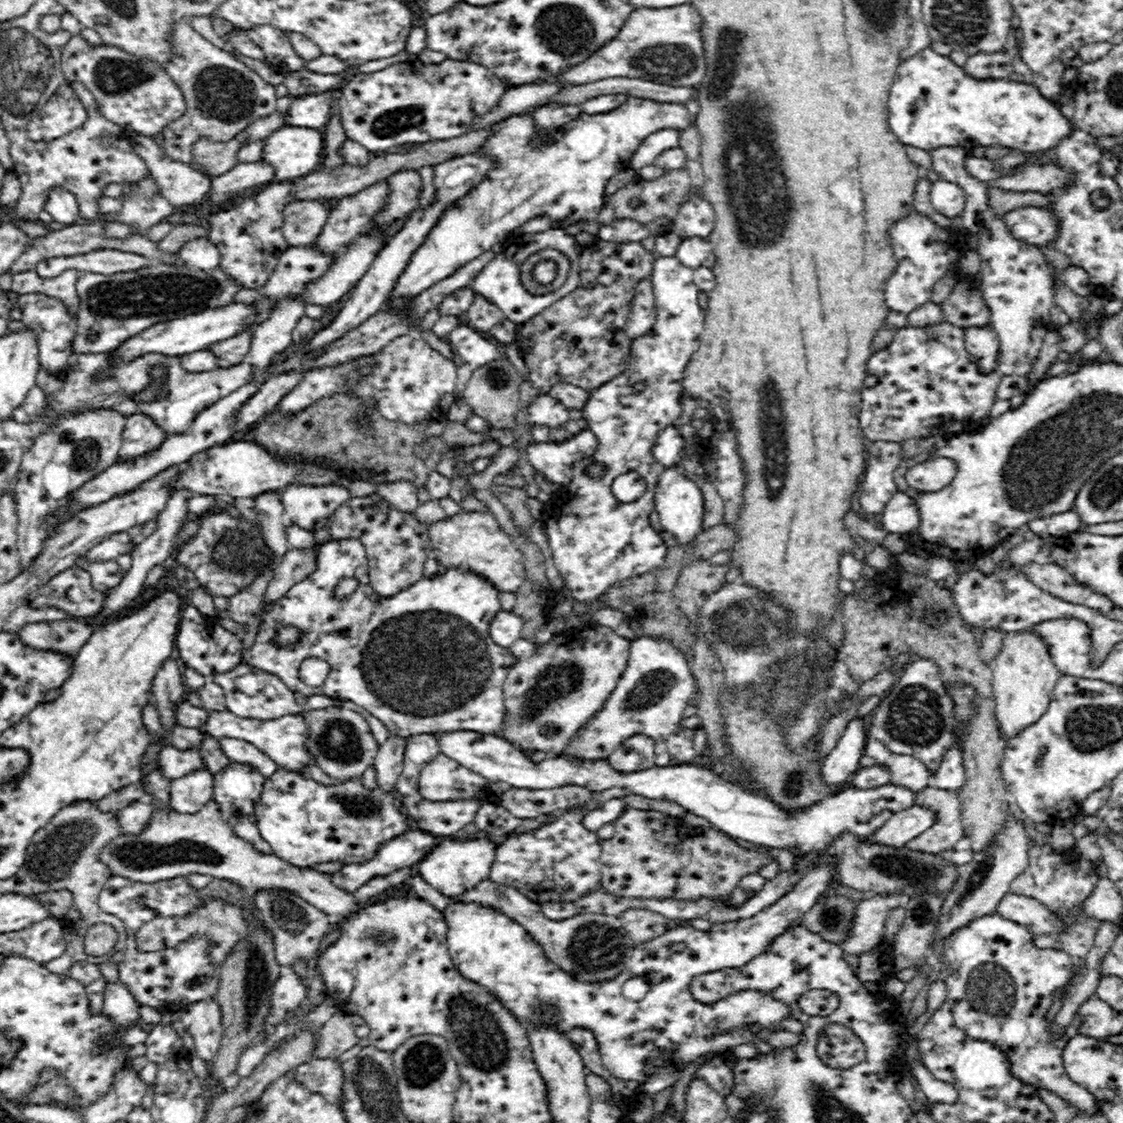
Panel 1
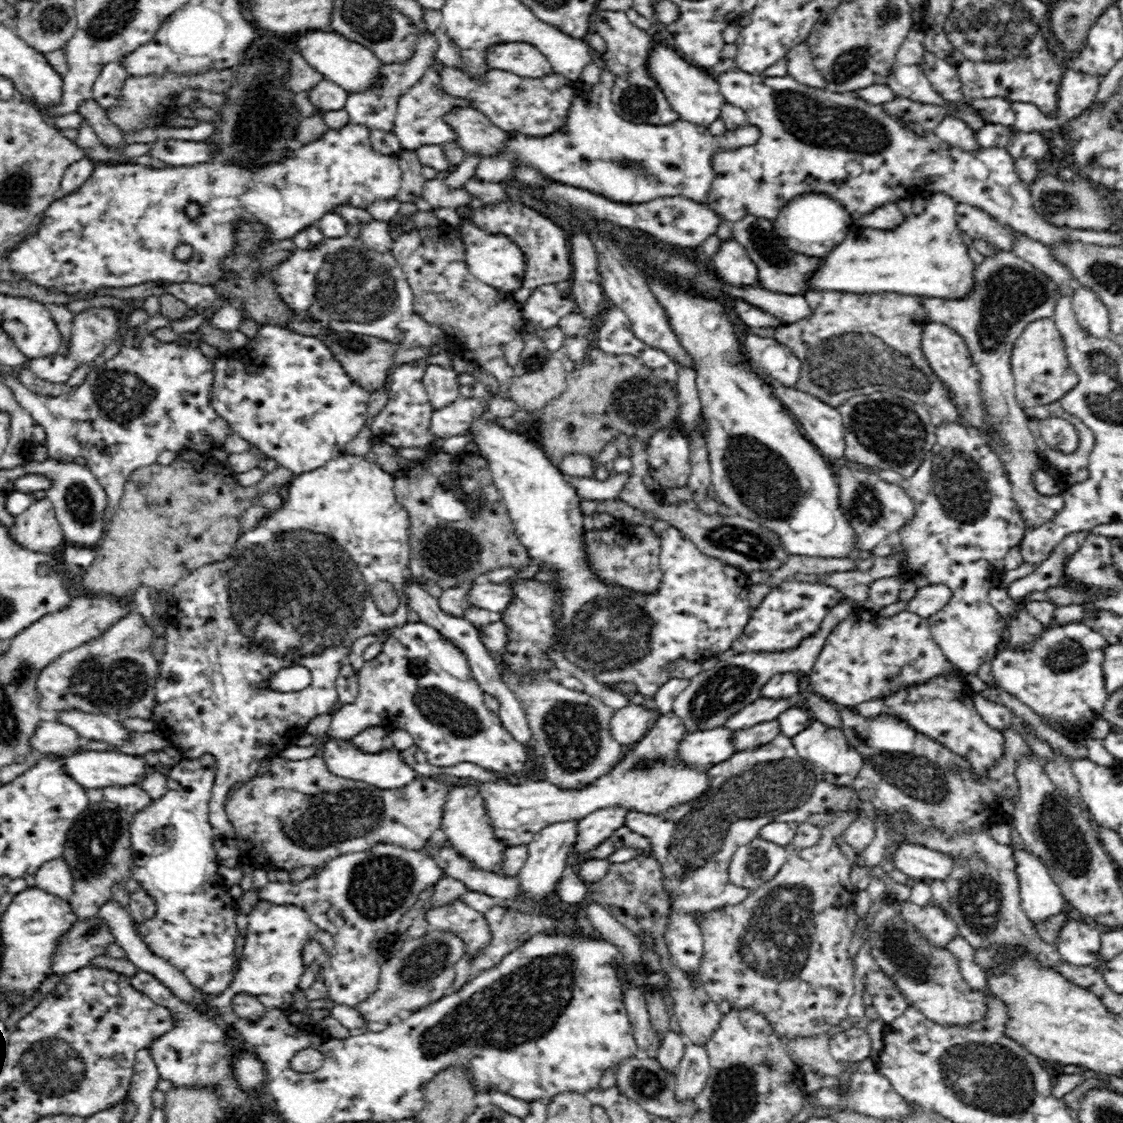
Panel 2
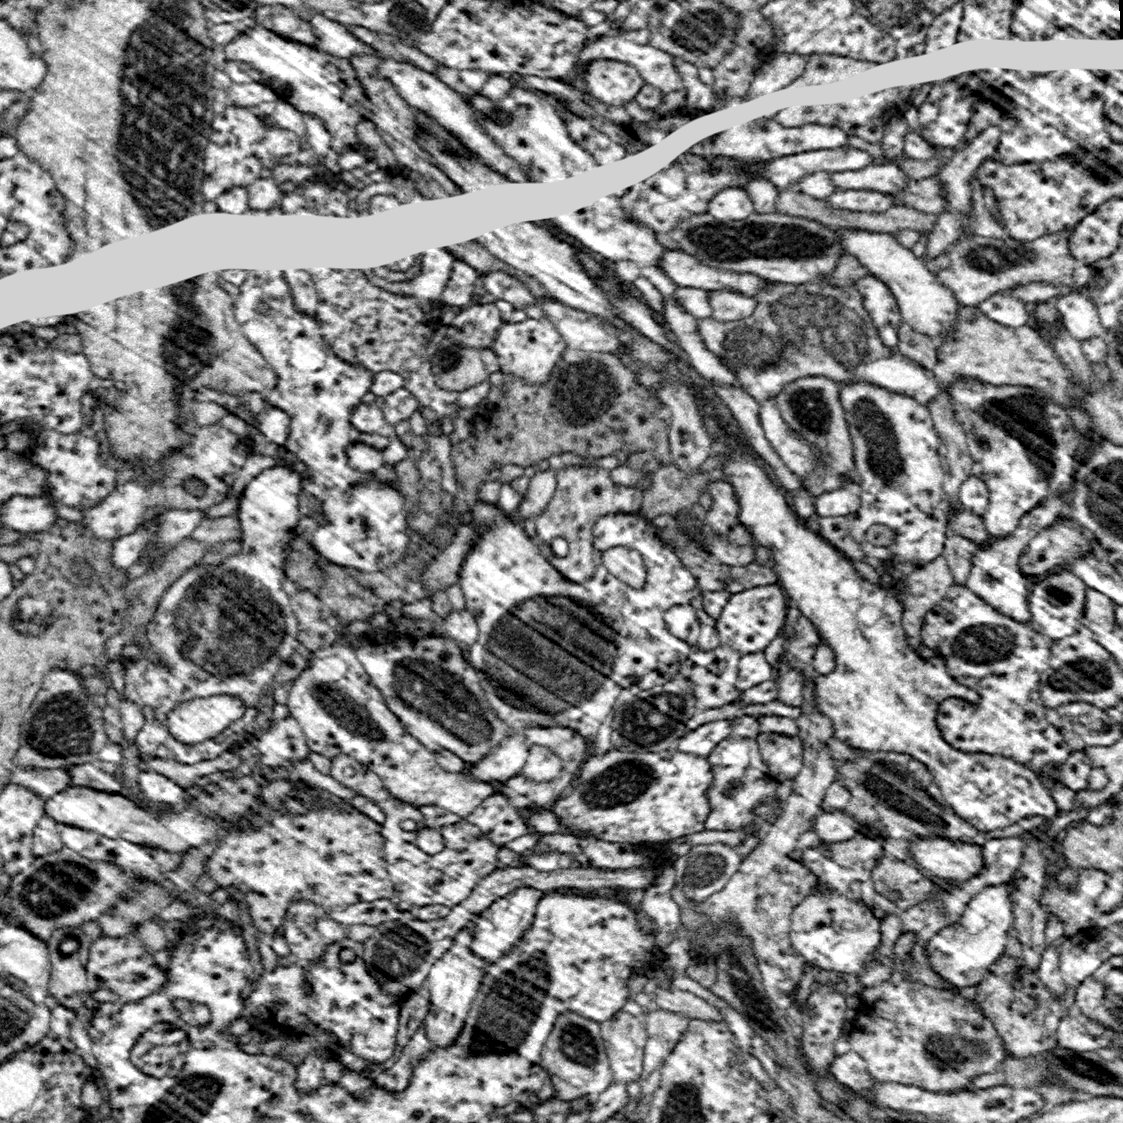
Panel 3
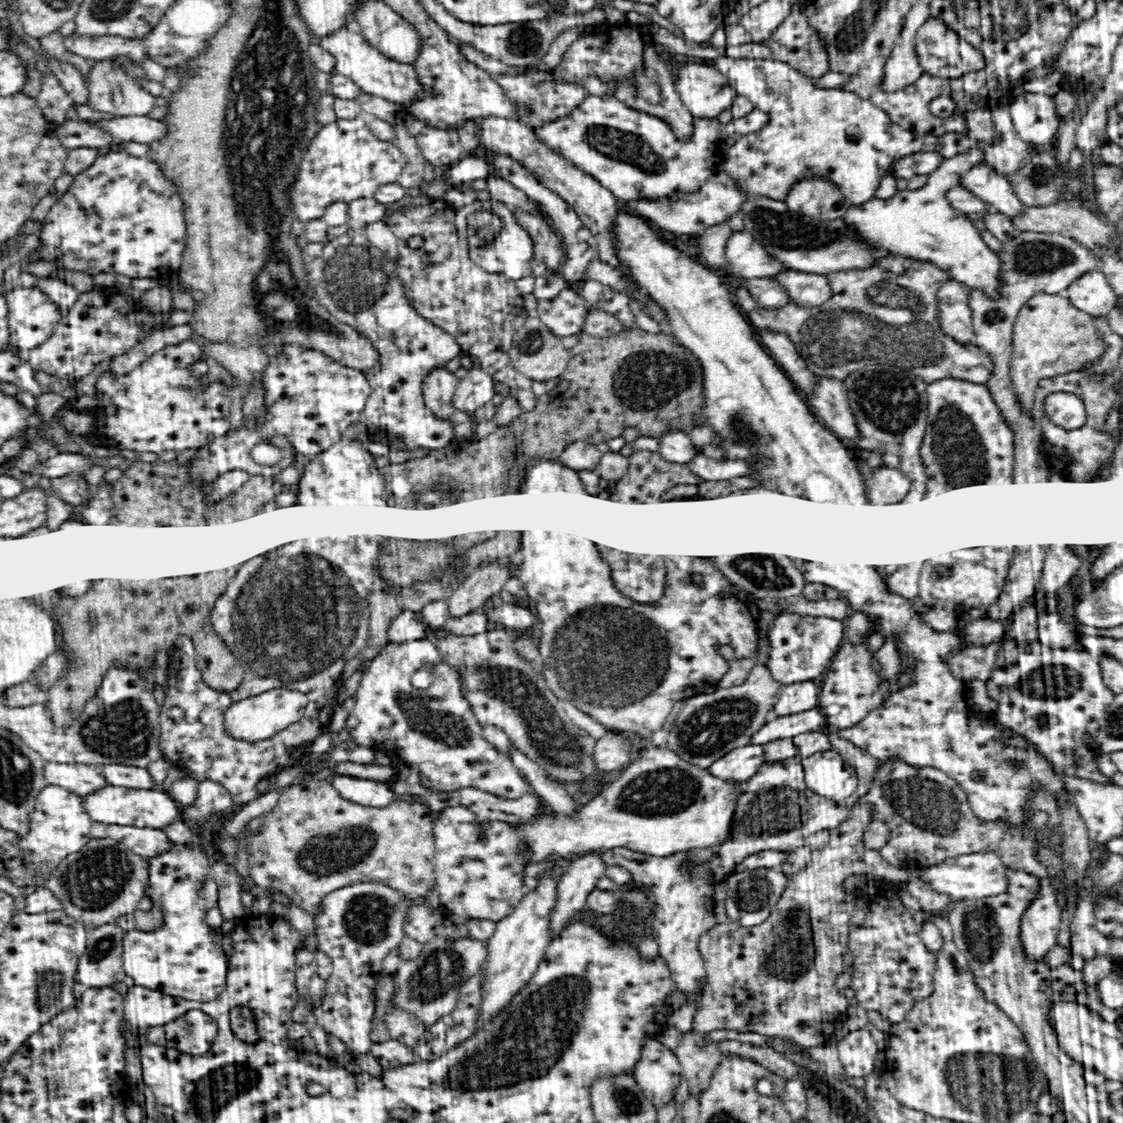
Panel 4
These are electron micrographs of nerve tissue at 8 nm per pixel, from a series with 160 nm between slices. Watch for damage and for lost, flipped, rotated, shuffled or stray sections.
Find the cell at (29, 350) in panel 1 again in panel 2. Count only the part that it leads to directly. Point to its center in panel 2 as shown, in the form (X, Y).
(924, 256)

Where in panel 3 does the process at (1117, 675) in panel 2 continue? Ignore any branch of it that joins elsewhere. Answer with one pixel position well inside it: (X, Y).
(1058, 602)

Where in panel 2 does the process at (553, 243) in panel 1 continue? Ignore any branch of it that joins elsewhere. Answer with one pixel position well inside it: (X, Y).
(494, 259)

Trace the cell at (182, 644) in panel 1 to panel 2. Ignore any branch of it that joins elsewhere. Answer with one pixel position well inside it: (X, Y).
(792, 611)

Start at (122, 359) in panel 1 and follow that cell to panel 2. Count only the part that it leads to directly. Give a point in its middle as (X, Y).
(733, 263)

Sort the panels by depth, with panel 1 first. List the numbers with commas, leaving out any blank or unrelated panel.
1, 3, 4, 2

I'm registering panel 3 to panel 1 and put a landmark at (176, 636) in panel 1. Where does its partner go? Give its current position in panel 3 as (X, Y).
(792, 604)

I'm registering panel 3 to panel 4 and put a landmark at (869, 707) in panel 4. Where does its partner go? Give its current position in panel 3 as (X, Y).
(811, 679)

